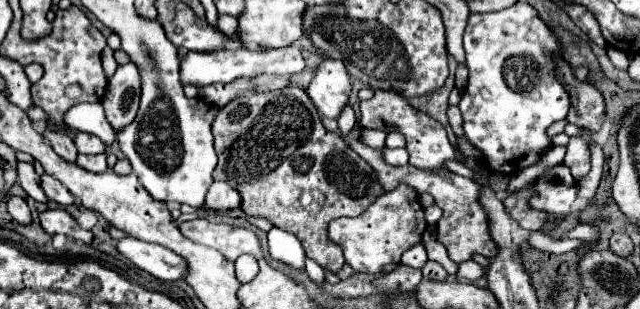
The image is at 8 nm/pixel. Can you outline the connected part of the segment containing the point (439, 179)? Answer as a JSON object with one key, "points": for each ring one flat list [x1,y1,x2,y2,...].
{"points":[[356,124,354,130,350,130,350,134,342,134,342,138,346,140,346,144,354,152,358,152,376,170,384,190,394,190,400,184,408,184,416,192,432,194,434,202,442,208,444,214,442,214,442,218,436,224,436,238,438,238,438,242,442,242,446,246,450,260,454,260,456,264,462,264,466,260,470,260,472,254,482,254,482,256,488,256,488,258,496,256,498,248,496,248,496,244,492,242,492,238,488,234,488,216,486,216,484,208,478,202,480,186,474,180,458,176,458,174,452,174,448,170,418,170,418,168,414,168,410,164,406,164,406,166,390,166,390,164,384,162,382,148,370,148,370,146,366,146,362,142,360,130,362,130,362,126]]}

